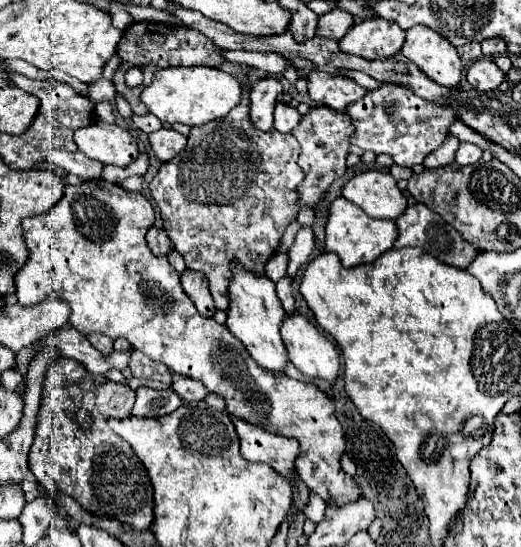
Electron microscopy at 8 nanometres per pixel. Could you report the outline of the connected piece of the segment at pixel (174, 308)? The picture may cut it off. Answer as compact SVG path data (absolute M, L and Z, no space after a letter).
M86 180L78 186L66 186L64 198L50 210L50 214L44 218L32 216L22 220L30 258L16 274L18 304L34 306L46 296L60 296L60 300L70 306L68 324L80 334L88 336L100 332L114 340L126 338L134 350L144 352L150 360L166 364L174 374L200 380L210 392L222 396L228 414L260 424L274 434L296 438L300 442L296 472L326 504L346 506L348 502L362 498L354 478L340 466L346 444L342 426L334 416L334 400L312 384L290 380L286 374L276 376L262 370L226 326L218 324L214 318L202 318L190 298L186 298L186 292L180 286L180 274L168 264L168 258L150 252L144 236L152 224L154 208L140 192L128 192L122 186L104 180Z

